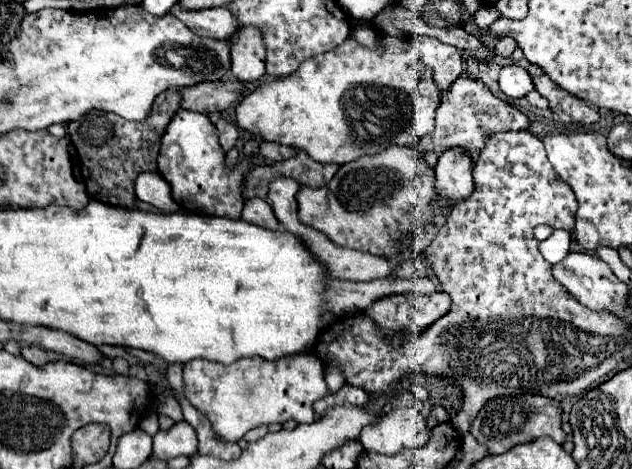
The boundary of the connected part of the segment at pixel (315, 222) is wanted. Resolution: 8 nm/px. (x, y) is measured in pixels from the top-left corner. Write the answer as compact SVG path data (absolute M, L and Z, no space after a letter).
M389 146L379 154L361 156L341 166L341 188L331 190L331 204L329 186L301 186L297 192L299 220L345 248L393 256L401 252L397 240L405 234L413 234L415 244L411 250L423 252L437 234L435 214L429 208L437 198L433 184L433 168L427 168L425 158L417 148Z

